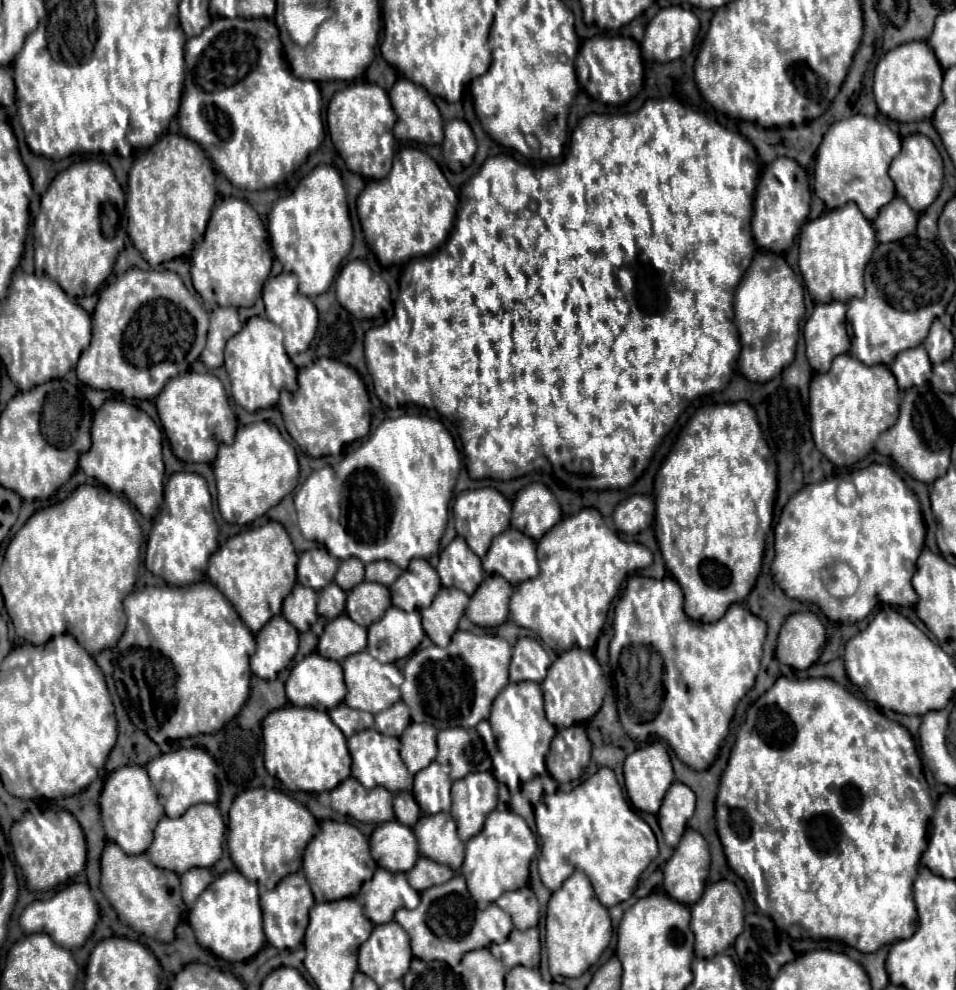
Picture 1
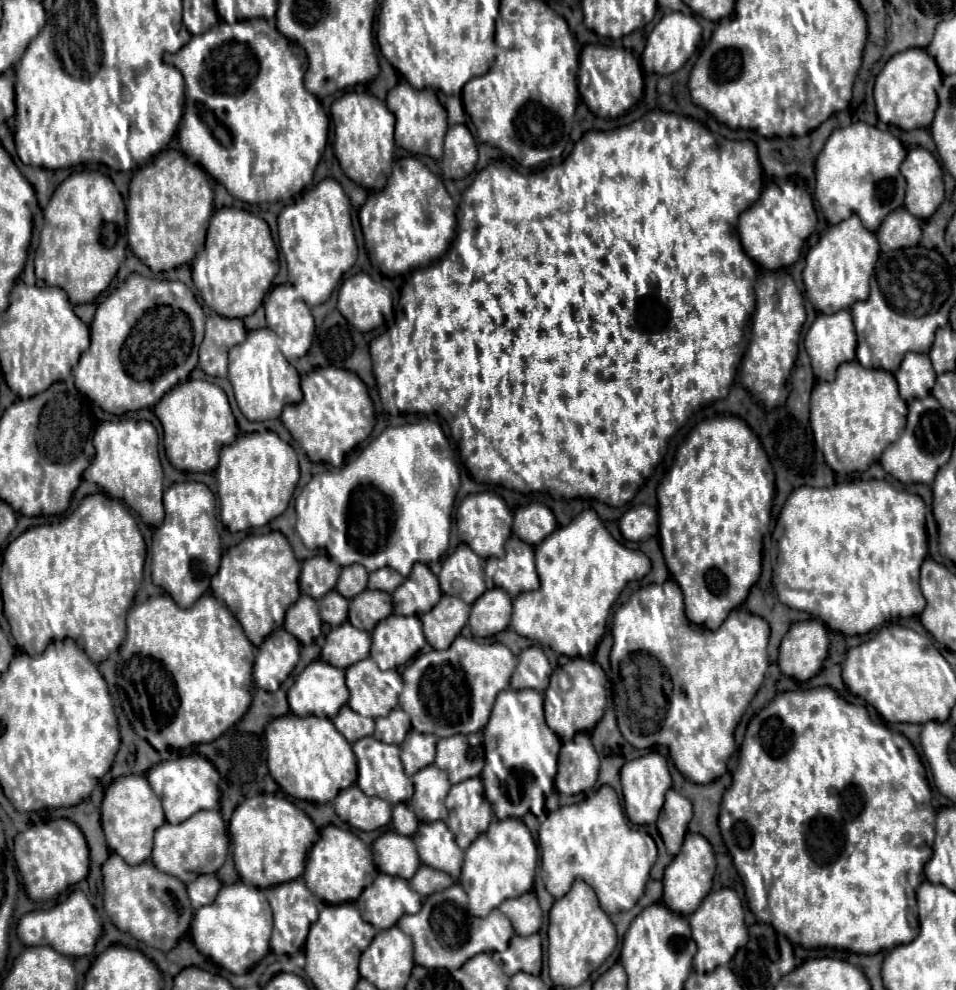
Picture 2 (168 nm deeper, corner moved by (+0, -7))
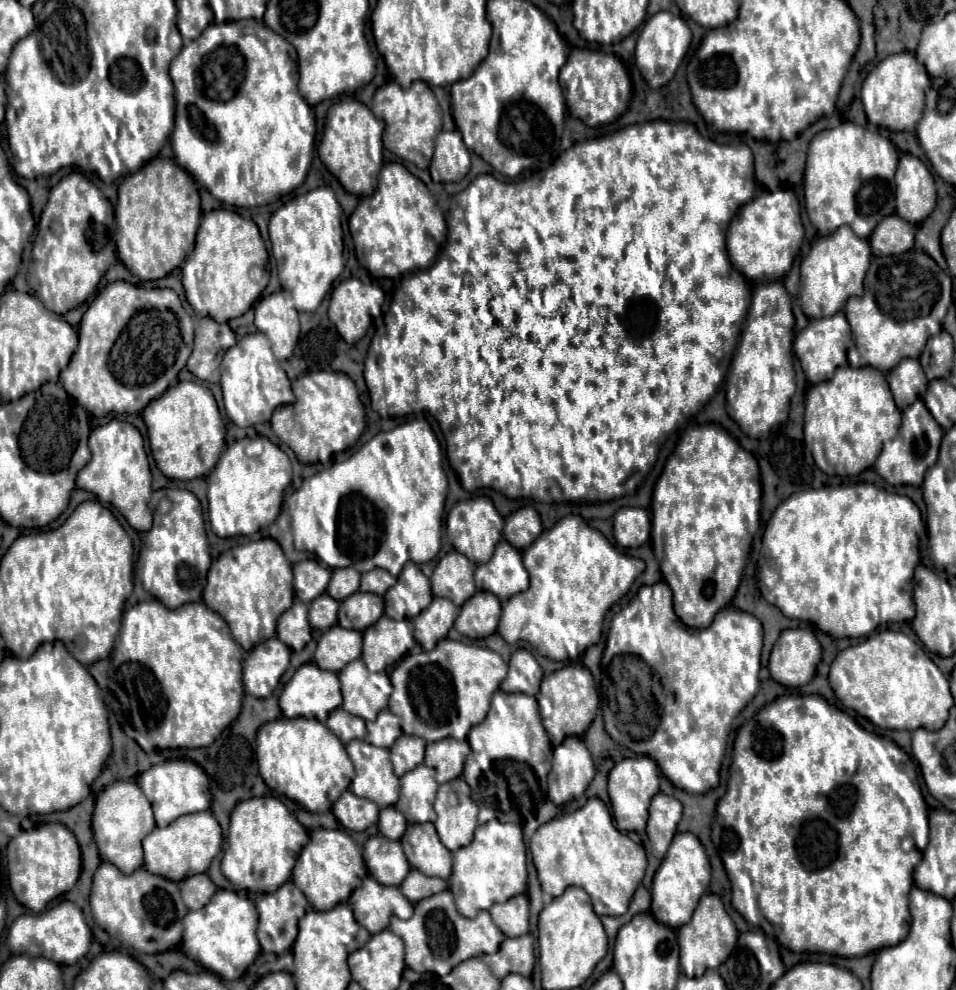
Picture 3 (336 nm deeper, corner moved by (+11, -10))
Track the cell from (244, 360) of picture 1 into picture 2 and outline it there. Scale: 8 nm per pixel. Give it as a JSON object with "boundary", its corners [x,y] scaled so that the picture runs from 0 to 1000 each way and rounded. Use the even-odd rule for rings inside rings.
{"boundary":[[[283,332],[260,334],[256,346],[246,348],[240,355],[240,385],[250,403],[250,413],[260,425],[279,425],[294,421],[294,415],[302,407],[317,403],[313,391],[313,379],[309,371],[294,357],[294,342]]]}

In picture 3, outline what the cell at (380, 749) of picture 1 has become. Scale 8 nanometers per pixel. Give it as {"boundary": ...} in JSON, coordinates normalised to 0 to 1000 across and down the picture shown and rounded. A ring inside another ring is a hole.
{"boundary":[[[368,747],[362,752],[362,760],[372,778],[366,798],[377,806],[393,810],[397,816],[412,814],[418,804],[418,788],[410,778],[406,758],[381,747]]]}

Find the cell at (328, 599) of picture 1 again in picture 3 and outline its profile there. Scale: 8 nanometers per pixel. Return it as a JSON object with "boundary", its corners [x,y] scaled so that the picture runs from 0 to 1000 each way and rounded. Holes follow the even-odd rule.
{"boundary":[[[337,600],[335,604],[322,610],[322,626],[326,634],[343,636],[345,632],[351,630],[351,620],[354,620],[354,608],[349,604],[343,604],[343,600]]]}

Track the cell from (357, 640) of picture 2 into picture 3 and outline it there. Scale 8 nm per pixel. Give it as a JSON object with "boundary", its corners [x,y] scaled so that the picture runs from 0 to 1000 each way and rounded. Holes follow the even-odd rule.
{"boundary":[[[347,632],[333,646],[328,669],[337,677],[356,679],[362,671],[377,665],[377,657],[379,640],[374,636],[360,636],[356,632]]]}

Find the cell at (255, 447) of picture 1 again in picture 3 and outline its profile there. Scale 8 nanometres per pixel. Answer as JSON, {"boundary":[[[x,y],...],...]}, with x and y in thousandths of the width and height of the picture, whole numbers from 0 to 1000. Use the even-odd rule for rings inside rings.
{"boundary":[[[270,440],[268,443],[255,442],[241,448],[224,477],[217,481],[218,489],[218,525],[224,539],[230,543],[238,541],[262,541],[274,531],[287,527],[293,517],[297,495],[305,485],[305,471],[301,461],[285,448],[280,442]]]}

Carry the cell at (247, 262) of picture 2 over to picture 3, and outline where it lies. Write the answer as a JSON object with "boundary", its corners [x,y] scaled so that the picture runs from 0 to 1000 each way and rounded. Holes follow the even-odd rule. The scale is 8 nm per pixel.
{"boundary":[[[222,212],[213,216],[205,236],[203,253],[197,257],[190,269],[190,287],[195,293],[195,303],[209,319],[220,319],[226,325],[238,325],[243,321],[249,321],[264,311],[264,307],[272,301],[274,293],[278,291],[282,281],[278,265],[280,255],[270,234],[270,228],[264,222],[255,222],[253,218],[241,212]]]}

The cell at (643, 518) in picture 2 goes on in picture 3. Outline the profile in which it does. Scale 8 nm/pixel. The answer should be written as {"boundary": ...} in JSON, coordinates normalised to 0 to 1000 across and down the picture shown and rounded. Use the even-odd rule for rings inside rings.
{"boundary":[[[649,513],[642,519],[642,543],[653,554],[665,554],[680,543],[680,519],[674,513]]]}

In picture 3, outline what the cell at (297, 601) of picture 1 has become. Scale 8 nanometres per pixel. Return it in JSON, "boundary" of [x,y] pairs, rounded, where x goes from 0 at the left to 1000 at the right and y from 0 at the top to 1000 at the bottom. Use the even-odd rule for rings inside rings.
{"boundary":[[[308,608],[308,612],[293,622],[289,634],[289,642],[310,659],[324,648],[324,638],[326,634],[322,628],[322,614],[318,608]]]}

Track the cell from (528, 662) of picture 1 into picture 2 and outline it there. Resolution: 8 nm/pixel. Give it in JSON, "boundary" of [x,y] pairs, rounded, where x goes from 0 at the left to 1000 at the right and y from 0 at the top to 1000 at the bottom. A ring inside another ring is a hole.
{"boundary":[[[551,654],[543,660],[543,672],[535,684],[537,696],[560,696],[568,700],[572,696],[576,672],[566,654]]]}

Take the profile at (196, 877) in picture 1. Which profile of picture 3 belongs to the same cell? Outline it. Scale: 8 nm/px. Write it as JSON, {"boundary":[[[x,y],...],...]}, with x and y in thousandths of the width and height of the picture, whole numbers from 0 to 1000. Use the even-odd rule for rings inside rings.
{"boundary":[[[205,883],[188,891],[188,903],[192,907],[192,913],[199,919],[209,919],[211,915],[215,915],[224,905],[224,901],[226,901],[226,895],[215,883]]]}

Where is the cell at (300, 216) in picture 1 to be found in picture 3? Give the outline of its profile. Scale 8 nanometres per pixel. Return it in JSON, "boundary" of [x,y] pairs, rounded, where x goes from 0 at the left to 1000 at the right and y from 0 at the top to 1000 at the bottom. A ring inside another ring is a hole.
{"boundary":[[[337,188],[308,198],[282,220],[282,244],[291,265],[292,293],[301,297],[303,307],[312,315],[328,315],[360,273],[357,218],[358,210],[347,190]]]}

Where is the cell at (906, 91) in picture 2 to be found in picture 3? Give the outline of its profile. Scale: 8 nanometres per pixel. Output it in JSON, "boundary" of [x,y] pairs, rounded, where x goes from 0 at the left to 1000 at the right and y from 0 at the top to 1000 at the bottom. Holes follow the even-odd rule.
{"boundary":[[[954,53],[931,55],[925,59],[902,85],[902,107],[908,123],[929,131],[958,131],[958,125],[967,111],[967,93],[973,87],[973,77],[967,67],[956,59]]]}

